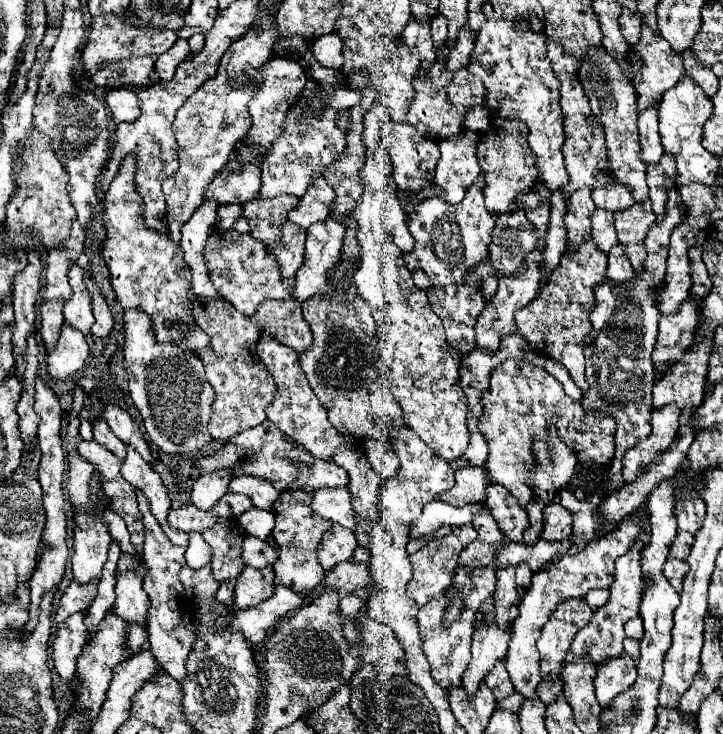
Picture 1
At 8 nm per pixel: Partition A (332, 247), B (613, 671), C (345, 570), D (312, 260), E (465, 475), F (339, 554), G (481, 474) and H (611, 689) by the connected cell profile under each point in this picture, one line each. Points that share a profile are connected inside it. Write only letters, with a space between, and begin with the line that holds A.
A D
B H
C
E G
F

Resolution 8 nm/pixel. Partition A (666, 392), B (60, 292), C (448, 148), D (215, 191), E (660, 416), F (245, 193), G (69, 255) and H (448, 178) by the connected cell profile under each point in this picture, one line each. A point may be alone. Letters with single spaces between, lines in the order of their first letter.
A
B G
C H
D F
E

